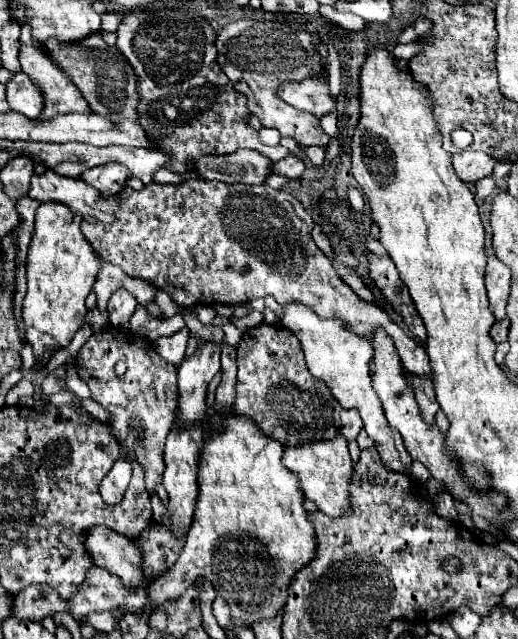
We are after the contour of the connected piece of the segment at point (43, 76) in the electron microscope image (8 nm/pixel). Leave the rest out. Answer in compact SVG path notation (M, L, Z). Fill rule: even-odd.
M25 23L21 25L21 35L19 35L19 63L21 63L21 71L27 73L29 77L33 77L37 81L37 85L41 85L41 91L45 97L45 109L43 109L45 117L51 117L55 113L89 113L89 105L83 99L81 91L51 59L51 55L45 51L45 45L31 37L29 25L25 25Z

